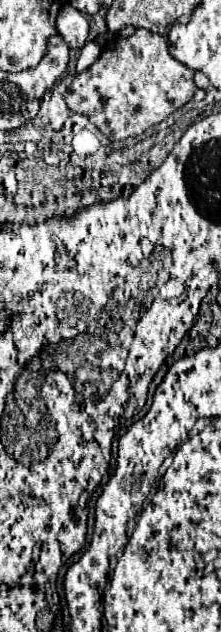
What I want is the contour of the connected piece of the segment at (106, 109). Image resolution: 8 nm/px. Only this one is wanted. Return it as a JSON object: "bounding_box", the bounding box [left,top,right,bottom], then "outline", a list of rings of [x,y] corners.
{"bounding_box":[66,29,196,141],"outline":[[[136,29],[136,33],[126,39],[112,37],[110,41],[106,41],[106,49],[102,47],[98,61],[80,75],[76,75],[74,81],[70,83],[66,91],[66,105],[72,113],[88,117],[110,141],[124,141],[128,137],[142,135],[152,125],[158,125],[160,121],[170,117],[176,109],[188,103],[194,97],[194,93],[196,93],[194,71],[188,69],[184,63],[176,61],[168,53],[166,37],[152,33],[148,29]]]}

